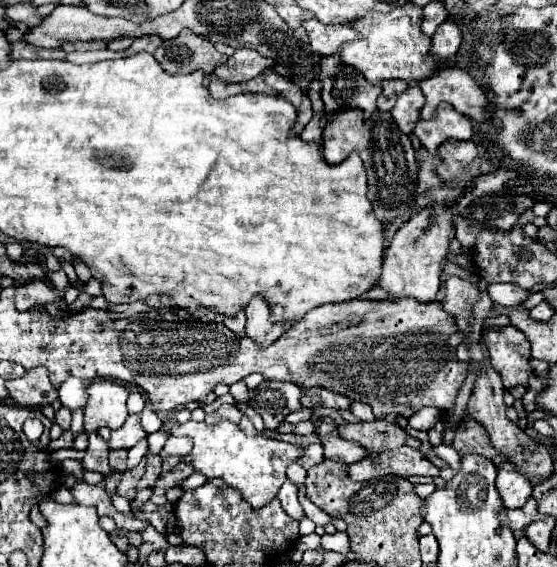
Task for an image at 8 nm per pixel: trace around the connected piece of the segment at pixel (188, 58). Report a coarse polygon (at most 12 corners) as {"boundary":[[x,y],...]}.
{"boundary":[[183,29],[155,59],[171,75],[211,75],[227,60],[211,41]]}

